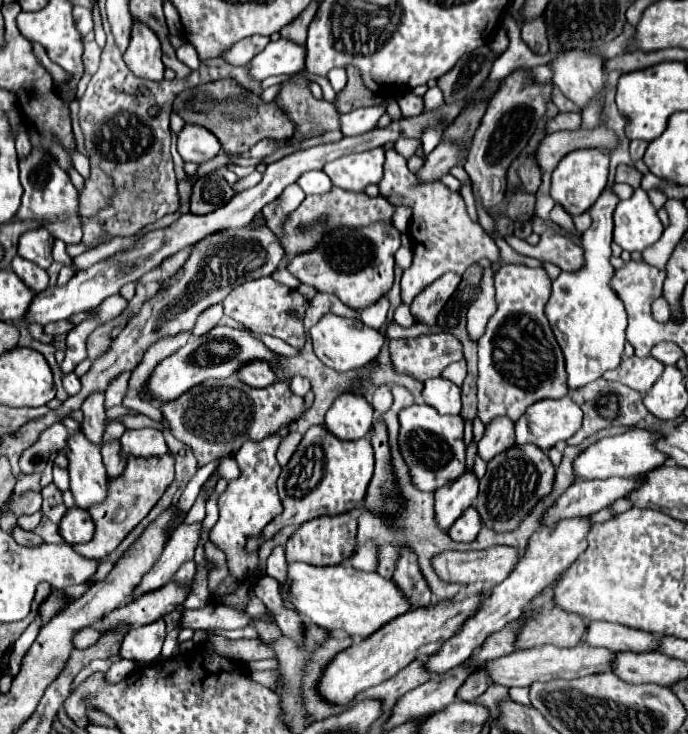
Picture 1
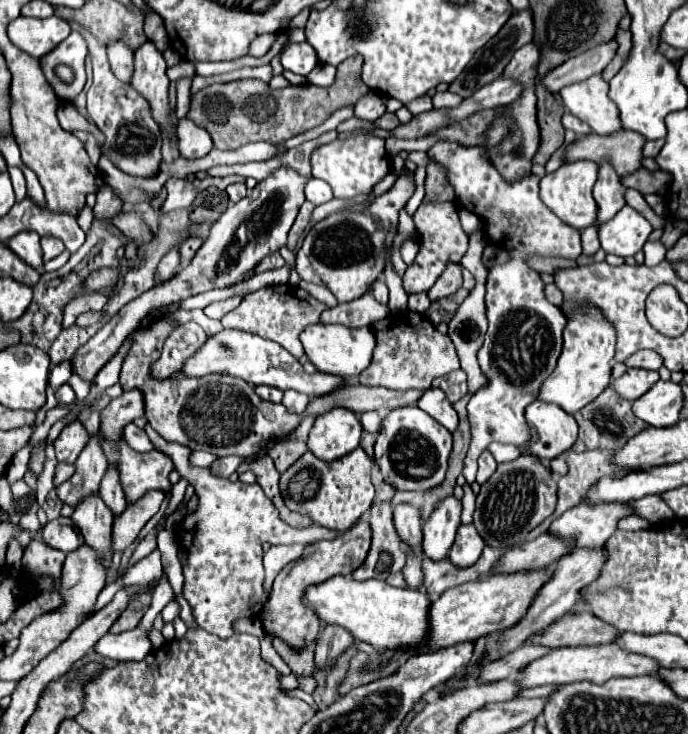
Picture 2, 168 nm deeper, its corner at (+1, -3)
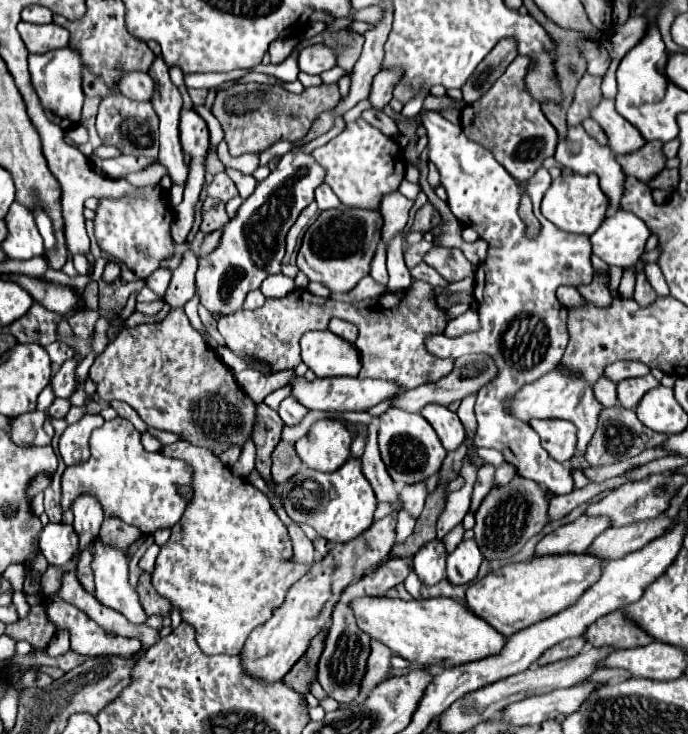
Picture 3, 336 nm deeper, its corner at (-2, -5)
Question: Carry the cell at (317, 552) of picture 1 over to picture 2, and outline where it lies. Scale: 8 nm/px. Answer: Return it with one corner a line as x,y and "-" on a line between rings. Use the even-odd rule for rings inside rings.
368,514
362,516
350,530
344,534
338,534
334,540
322,540
312,544
312,554
304,556
300,562
292,562
288,570
282,570
274,584
272,584
272,594
262,610
262,630
270,634
272,638
282,638
294,652
300,652
304,648
312,648
314,640
318,638
320,632
320,618
302,602
304,592
310,586
322,584
332,576
350,576
368,556
372,542
372,530
368,522

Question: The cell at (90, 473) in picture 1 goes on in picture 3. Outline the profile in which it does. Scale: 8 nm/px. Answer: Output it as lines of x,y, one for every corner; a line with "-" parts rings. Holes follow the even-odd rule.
97,536
89,548
93,552
93,574
95,574
95,596
101,604
121,612
127,620
143,624
147,620
135,588
129,584
129,568
125,552
107,548

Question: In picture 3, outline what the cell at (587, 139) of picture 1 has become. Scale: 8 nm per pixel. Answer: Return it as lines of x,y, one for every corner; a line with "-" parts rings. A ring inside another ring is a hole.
657,140
645,142
645,146
641,146
639,150
617,156
617,162
621,164
627,176
633,176
641,182
649,182
665,168
665,156
661,154
661,146
663,142

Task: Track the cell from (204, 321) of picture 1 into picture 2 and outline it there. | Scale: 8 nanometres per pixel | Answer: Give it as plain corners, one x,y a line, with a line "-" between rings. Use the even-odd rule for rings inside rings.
232,296
232,298
226,298
226,300
214,302
214,304
210,304
210,306
206,306
206,308
204,308
204,314
206,314
208,318
220,320
224,314
232,312
234,308
238,308
242,300
244,300
244,296

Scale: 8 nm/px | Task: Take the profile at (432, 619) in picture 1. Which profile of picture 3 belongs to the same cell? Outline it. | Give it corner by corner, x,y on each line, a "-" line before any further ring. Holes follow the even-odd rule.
561,554
529,558
525,562
507,564
489,572
483,580
471,584
465,594
465,606
491,624
499,634
511,636
539,620
545,620
571,604
593,586
601,576
603,562
591,554

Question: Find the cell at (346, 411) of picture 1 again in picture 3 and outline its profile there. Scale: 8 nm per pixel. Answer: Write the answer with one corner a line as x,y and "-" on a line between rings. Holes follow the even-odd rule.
319,420
315,422
307,436
303,436
295,448
299,458
315,470
335,472
351,456
353,434
339,420

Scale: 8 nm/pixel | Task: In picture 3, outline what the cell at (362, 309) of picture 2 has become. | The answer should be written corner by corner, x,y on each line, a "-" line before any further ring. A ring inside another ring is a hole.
333,318
329,322
329,330
333,334
339,334
341,338
345,338
347,342
355,342
357,340
357,326
347,322
347,320
341,320
341,318

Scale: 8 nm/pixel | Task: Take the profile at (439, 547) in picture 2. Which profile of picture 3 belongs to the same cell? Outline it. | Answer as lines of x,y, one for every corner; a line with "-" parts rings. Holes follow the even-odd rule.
435,538
431,544
425,544
415,556
413,556
413,570
419,574
423,584
437,584
445,578
445,560
447,550
443,540

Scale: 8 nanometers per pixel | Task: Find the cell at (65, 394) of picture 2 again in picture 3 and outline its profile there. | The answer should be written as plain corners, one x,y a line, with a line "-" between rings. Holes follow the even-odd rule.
55,398
55,402
51,404
51,408
47,410
53,418
63,418
67,412
69,412
69,408
71,408
71,402
69,402
69,398

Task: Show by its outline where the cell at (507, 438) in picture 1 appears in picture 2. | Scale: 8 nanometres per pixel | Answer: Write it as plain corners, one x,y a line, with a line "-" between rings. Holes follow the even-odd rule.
484,450
482,456
478,458
478,466
480,466
480,468
478,468
477,471
476,482
478,482
478,484
484,484
484,482
494,474
494,470
496,470
498,464
496,464
496,460
492,458
492,454
490,454
488,450

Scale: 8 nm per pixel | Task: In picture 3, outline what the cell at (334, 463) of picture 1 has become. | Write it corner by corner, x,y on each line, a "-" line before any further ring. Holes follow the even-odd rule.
349,458
339,470
335,472
315,472
307,466
301,468
281,490
283,506
287,514
295,522
305,522
317,530
319,536
327,538
329,542
349,542
361,532
365,532
371,522
377,508
375,494
371,492
371,484
367,484
361,460

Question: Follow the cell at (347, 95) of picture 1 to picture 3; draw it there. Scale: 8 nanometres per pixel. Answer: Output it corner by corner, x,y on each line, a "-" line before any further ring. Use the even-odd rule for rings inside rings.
249,82
249,84
233,84
225,90
219,90
211,106
211,112
219,120
225,132
229,154
239,156
245,152
263,152
265,148
269,148
279,140
295,142
303,138
311,128
311,124
315,122
315,118
325,110
333,110
339,104
339,100
341,92
337,84
311,86
301,94
291,94
281,86

